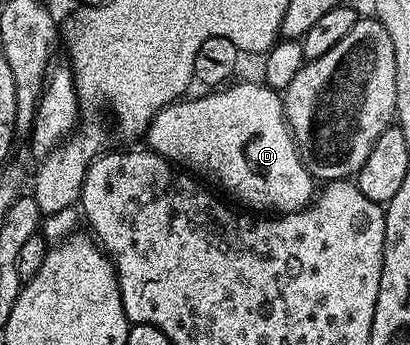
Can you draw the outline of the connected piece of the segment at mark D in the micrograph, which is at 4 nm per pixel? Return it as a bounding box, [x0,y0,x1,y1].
[148,82,315,214]

